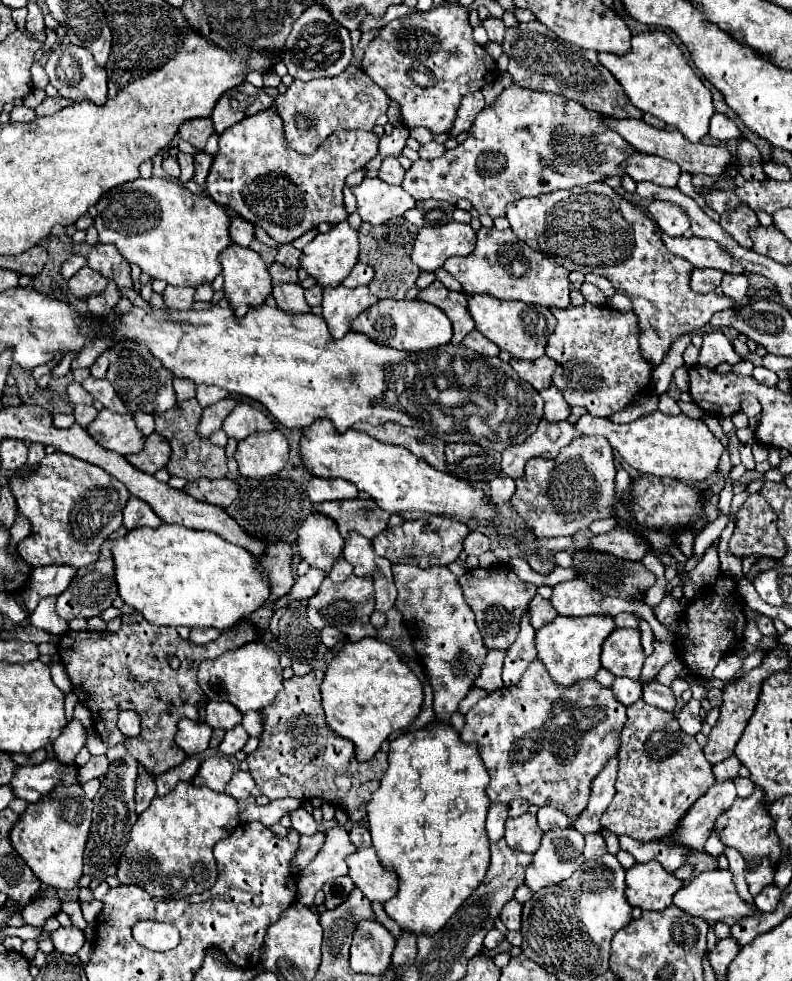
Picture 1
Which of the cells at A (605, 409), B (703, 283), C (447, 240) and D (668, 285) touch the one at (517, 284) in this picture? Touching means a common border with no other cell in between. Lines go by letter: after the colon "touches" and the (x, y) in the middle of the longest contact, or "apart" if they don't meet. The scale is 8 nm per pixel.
A: touches (560, 307)
B: apart
C: touches (462, 255)
D: touches (538, 250)

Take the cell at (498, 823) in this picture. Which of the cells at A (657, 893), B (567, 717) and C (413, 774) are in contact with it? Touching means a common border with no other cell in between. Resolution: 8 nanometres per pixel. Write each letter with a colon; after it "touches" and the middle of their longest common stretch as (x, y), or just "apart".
A: apart
B: touches (499, 803)
C: touches (485, 825)

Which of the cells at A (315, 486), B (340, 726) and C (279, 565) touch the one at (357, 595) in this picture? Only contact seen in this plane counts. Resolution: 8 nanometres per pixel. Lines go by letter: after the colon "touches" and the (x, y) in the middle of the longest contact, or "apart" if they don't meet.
A: apart
B: touches (362, 639)
C: apart

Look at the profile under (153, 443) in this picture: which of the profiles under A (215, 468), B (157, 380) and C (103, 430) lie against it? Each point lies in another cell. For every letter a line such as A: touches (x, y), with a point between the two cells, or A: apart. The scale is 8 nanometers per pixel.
A: touches (169, 445)
B: apart
C: touches (138, 451)

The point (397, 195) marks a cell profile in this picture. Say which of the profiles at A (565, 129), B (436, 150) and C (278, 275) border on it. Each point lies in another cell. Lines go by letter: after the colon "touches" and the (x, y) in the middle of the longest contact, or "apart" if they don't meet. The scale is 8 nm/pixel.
A: touches (408, 193)
B: apart
C: apart

